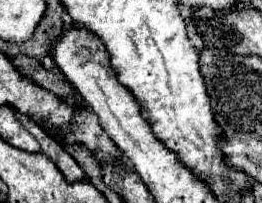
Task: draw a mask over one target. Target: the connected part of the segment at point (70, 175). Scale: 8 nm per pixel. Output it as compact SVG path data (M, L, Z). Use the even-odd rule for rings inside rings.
M16 113L18 121L26 127L28 133L32 133L36 137L36 141L40 143L40 147L44 149L44 155L52 159L52 163L60 169L60 173L64 175L64 179L68 183L78 183L78 181L84 181L84 171L78 167L78 163L74 161L74 157L70 153L66 153L66 149L56 143L52 137L48 137L32 119L28 119L26 115L20 115Z

